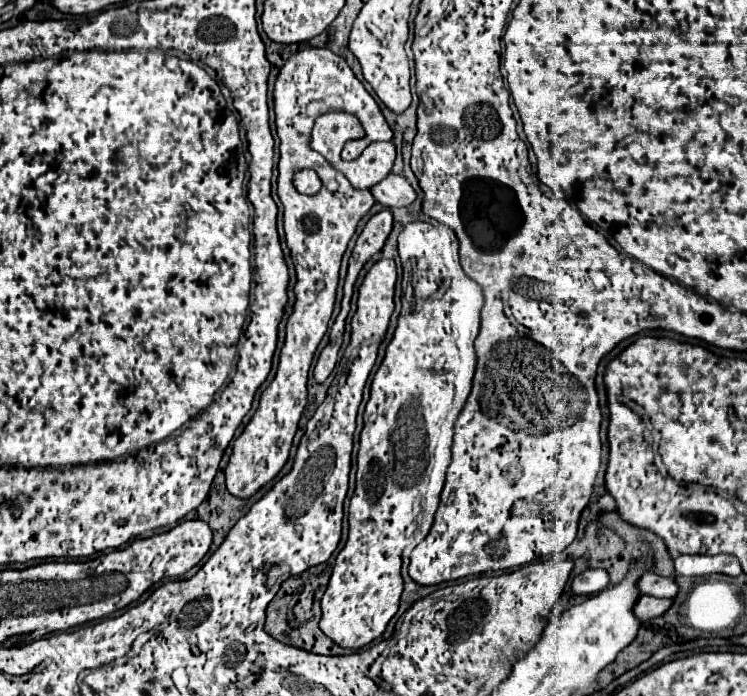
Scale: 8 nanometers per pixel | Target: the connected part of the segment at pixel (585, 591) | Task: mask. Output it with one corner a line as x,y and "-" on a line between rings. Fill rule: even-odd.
588,568
572,580
572,590
582,596
592,596
592,594
598,594
604,588
608,588
608,584
610,584
610,576
606,570

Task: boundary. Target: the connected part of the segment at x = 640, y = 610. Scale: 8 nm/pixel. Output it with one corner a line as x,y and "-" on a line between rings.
642,596
634,606
634,614
642,622
646,622
646,620
652,620
656,616
662,616
670,606
672,606
672,600
662,600
662,598
654,598
654,596

